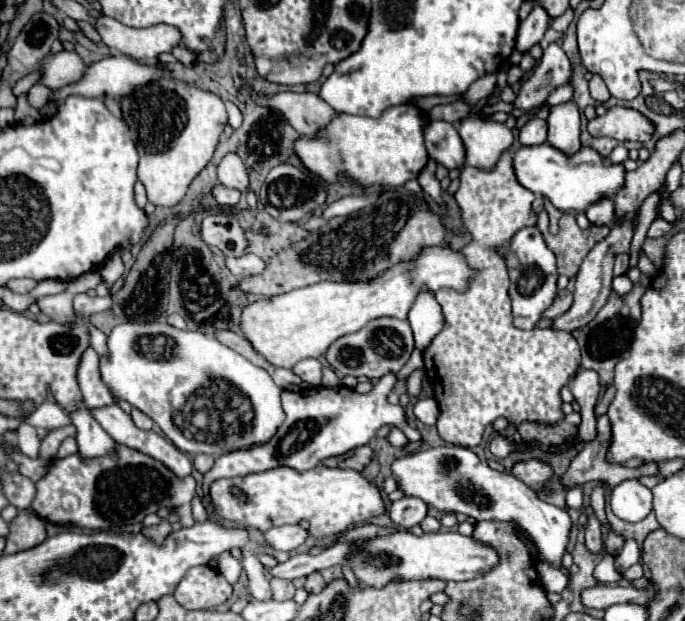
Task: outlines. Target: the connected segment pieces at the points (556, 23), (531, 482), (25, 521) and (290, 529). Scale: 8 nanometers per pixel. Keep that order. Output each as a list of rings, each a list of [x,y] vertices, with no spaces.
[[[567,9],[561,17],[557,17],[557,19],[551,21],[551,27],[557,29],[557,31],[565,31],[571,21],[573,21],[573,9]]]
[[[525,461],[525,463],[517,463],[511,471],[515,477],[519,477],[527,487],[531,489],[541,489],[545,485],[545,481],[551,477],[551,469],[549,465],[541,463],[541,461]]]
[[[19,513],[9,525],[9,537],[5,553],[17,553],[31,549],[45,541],[45,521],[33,513]]]
[[[281,525],[267,529],[263,533],[263,543],[277,551],[293,551],[299,549],[307,539],[307,531],[299,525]]]

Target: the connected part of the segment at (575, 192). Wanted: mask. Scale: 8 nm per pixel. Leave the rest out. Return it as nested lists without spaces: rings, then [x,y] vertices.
[[[549,143],[521,147],[513,155],[513,167],[519,183],[533,191],[535,195],[547,197],[559,211],[585,211],[589,205],[601,201],[601,197],[613,199],[625,185],[625,167],[621,163],[607,163],[593,147],[581,145],[581,149],[571,157],[561,153]]]

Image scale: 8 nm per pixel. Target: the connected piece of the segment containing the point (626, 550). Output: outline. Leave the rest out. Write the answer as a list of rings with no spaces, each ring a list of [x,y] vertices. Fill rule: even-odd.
[[[629,539],[629,541],[625,541],[623,551],[619,555],[615,555],[615,569],[623,574],[635,563],[639,563],[639,547],[637,547],[637,543],[633,539]]]

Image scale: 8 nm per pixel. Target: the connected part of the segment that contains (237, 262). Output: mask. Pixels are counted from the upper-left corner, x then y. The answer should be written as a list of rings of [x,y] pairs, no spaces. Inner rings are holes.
[[[243,255],[243,257],[229,257],[227,267],[237,277],[253,277],[265,269],[265,261],[257,255]]]

